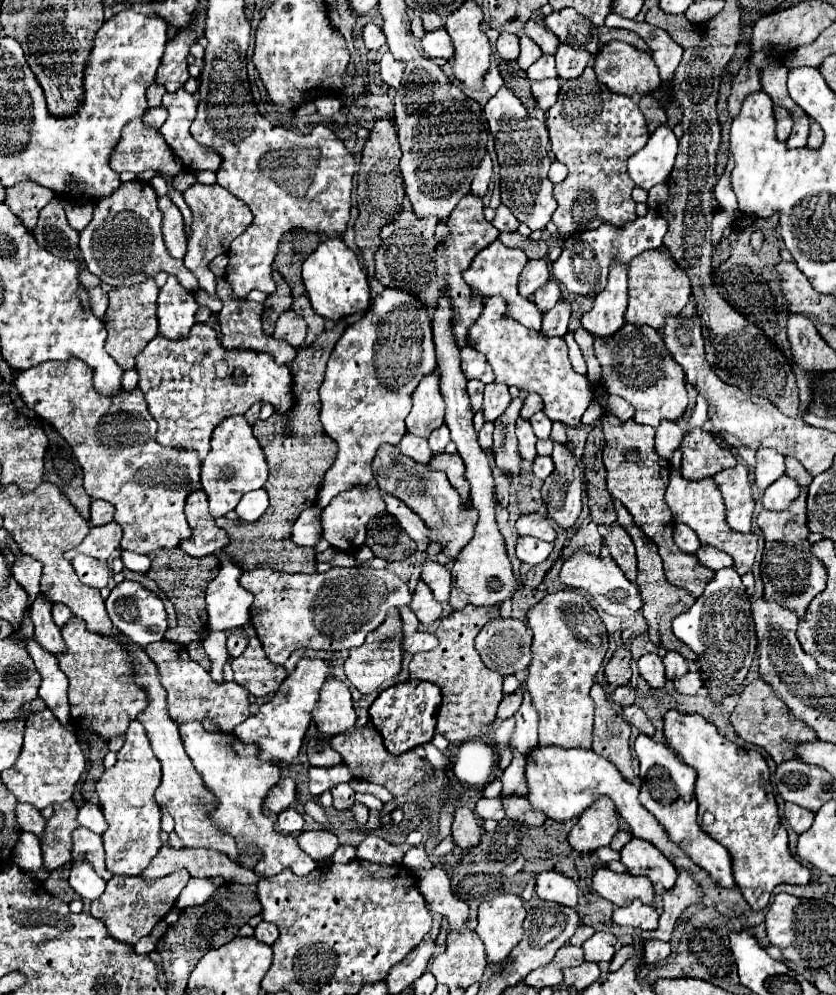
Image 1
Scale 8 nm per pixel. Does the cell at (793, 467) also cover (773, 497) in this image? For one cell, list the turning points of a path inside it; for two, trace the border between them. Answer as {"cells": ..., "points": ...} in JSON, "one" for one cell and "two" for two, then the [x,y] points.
{"cells":"two","points":[[785,474],[788,477],[791,477],[796,483],[798,483],[798,485],[801,485],[802,487]]}

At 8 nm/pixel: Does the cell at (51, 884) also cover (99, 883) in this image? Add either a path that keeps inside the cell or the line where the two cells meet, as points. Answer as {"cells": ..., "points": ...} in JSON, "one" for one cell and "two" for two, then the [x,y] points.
{"cells":"two","points":[[72,863],[69,884],[82,899]]}

